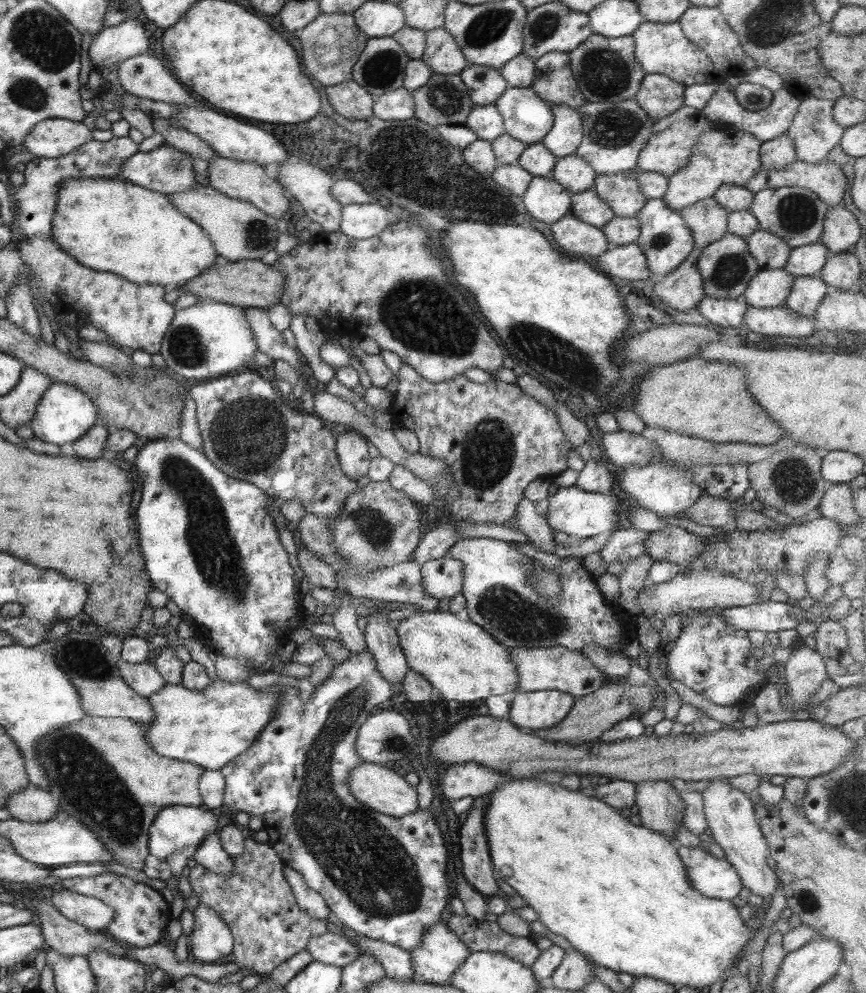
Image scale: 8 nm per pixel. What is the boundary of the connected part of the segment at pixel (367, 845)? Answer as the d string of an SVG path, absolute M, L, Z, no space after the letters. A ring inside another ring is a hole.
M363 649L360 653L349 654L345 660L335 665L330 675L317 686L312 686L310 695L303 700L299 689L293 686L285 686L280 692L276 705L272 708L270 721L264 724L260 733L253 739L253 742L234 759L229 760L221 768L221 774L224 778L224 791L222 794L222 804L231 812L245 812L249 816L259 816L263 821L262 830L267 833L268 840L265 842L281 859L281 863L291 870L295 870L297 874L301 874L303 882L308 888L320 894L338 921L347 928L350 928L357 935L369 937L371 940L382 940L387 944L392 944L409 952L415 948L421 940L421 935L425 929L431 924L437 924L440 921L440 914L447 904L447 896L449 896L449 884L447 884L446 861L447 850L444 847L444 841L439 829L437 828L435 817L429 809L415 811L402 817L381 816L378 812L369 809L361 804L349 792L348 782L346 781L348 772L354 766L361 762L353 748L353 741L356 737L359 725L373 712L383 706L390 704L392 691L389 689L389 683L386 682L384 676L377 670L372 654Z

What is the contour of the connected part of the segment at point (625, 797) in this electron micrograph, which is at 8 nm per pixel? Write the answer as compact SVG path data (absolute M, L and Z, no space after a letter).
M613 779L604 785L595 784L595 789L590 787L585 792L616 810L629 809L634 804L635 784L626 780Z

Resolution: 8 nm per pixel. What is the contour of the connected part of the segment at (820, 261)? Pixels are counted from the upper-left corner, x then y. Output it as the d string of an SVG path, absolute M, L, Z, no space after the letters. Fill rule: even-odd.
M820 242L803 244L790 249L784 269L794 277L818 276L829 255L827 248Z

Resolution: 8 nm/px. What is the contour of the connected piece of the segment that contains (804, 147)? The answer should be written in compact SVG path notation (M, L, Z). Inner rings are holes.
M809 96L801 99L785 135L793 141L796 160L806 164L817 164L827 160L827 152L840 142L844 128L832 117L834 101Z

